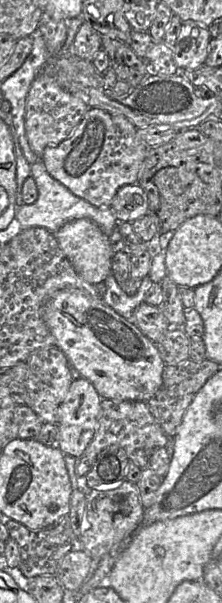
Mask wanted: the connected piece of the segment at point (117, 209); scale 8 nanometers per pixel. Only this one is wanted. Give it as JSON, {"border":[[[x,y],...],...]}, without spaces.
{"border":[[[128,184],[120,187],[112,199],[111,212],[117,219],[117,225],[120,222],[132,223],[134,220],[148,213],[148,198],[144,189],[138,184]]]}

